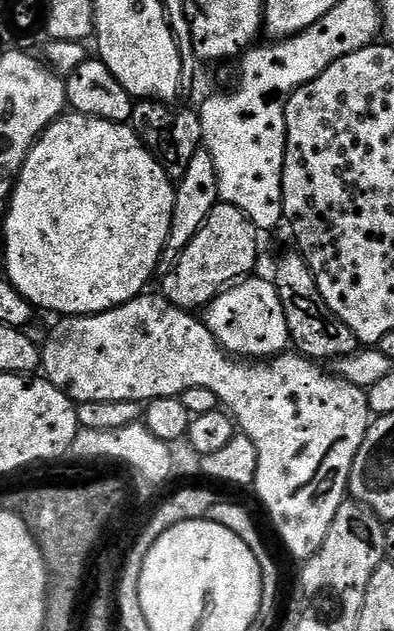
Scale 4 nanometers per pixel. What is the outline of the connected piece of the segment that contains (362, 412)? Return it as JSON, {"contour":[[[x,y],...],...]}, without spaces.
{"contour":[[[143,292],[131,302],[117,306],[115,310],[106,310],[102,314],[83,314],[81,316],[66,316],[54,326],[54,331],[46,338],[46,343],[41,343],[42,364],[41,373],[46,381],[50,382],[60,392],[67,394],[75,404],[80,402],[91,402],[92,400],[132,400],[143,404],[156,400],[157,398],[177,398],[188,388],[208,388],[208,392],[216,392],[219,403],[224,407],[227,414],[234,419],[237,429],[252,440],[256,446],[256,476],[252,487],[253,493],[258,493],[264,509],[270,513],[270,522],[274,525],[276,533],[282,537],[286,550],[294,558],[305,560],[316,556],[324,544],[324,536],[328,536],[328,528],[332,528],[332,520],[336,520],[336,512],[342,503],[347,501],[348,487],[350,484],[350,469],[356,460],[356,452],[360,452],[360,444],[364,444],[364,436],[368,432],[372,415],[370,405],[366,399],[366,390],[361,386],[352,384],[346,378],[340,378],[331,372],[325,365],[319,364],[311,359],[302,357],[297,352],[278,354],[274,358],[265,360],[243,360],[235,355],[227,354],[226,349],[215,340],[212,332],[208,332],[205,321],[195,316],[189,310],[181,310],[173,306],[170,301],[163,298],[161,293]]]}

